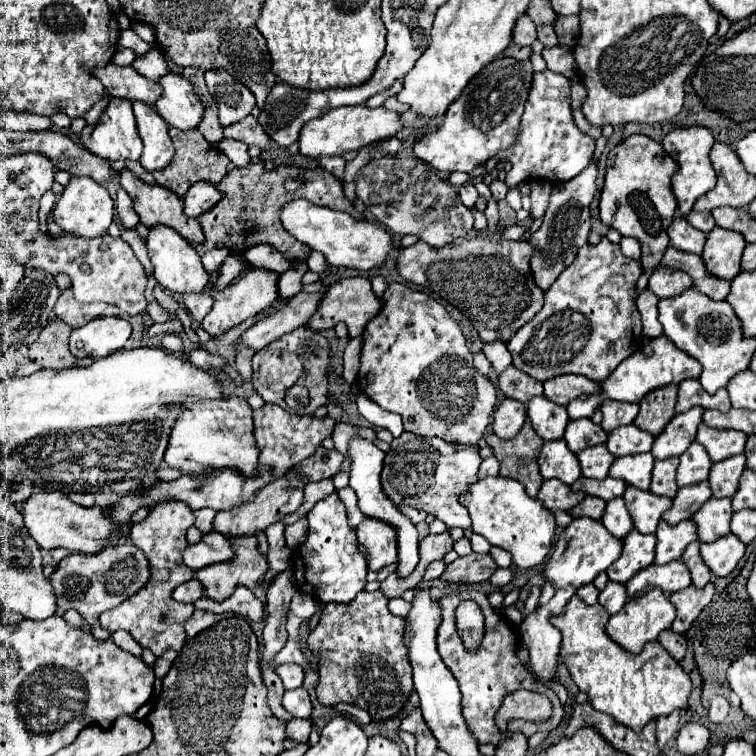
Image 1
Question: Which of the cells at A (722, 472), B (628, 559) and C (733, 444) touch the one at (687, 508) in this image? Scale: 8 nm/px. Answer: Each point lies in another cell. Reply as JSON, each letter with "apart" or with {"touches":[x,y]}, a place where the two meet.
{"A":{"touches":[709,487]},"B":"apart","C":"apart"}

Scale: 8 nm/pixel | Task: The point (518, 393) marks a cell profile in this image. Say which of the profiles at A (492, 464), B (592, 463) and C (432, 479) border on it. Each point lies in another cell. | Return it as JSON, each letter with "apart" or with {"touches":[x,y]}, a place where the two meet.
{"A":"apart","B":"apart","C":"apart"}

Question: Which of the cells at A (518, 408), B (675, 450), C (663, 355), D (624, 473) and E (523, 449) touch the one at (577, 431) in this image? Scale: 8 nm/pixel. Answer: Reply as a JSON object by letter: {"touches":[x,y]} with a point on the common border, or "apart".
{"A":"apart","B":"apart","C":{"touches":[580,418]},"D":"apart","E":"apart"}

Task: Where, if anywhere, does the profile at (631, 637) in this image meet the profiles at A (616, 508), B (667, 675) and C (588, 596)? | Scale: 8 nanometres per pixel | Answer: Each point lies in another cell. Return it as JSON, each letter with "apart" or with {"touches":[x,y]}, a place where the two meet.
{"A":"apart","B":{"touches":[619,644]},"C":"apart"}

